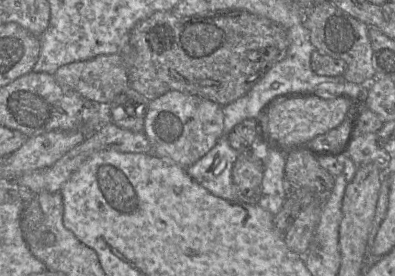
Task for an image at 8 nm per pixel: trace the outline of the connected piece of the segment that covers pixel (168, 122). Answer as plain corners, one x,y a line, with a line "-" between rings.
172,90
149,102
144,133
152,145
152,153
185,169
207,154
224,135
223,107
200,96

